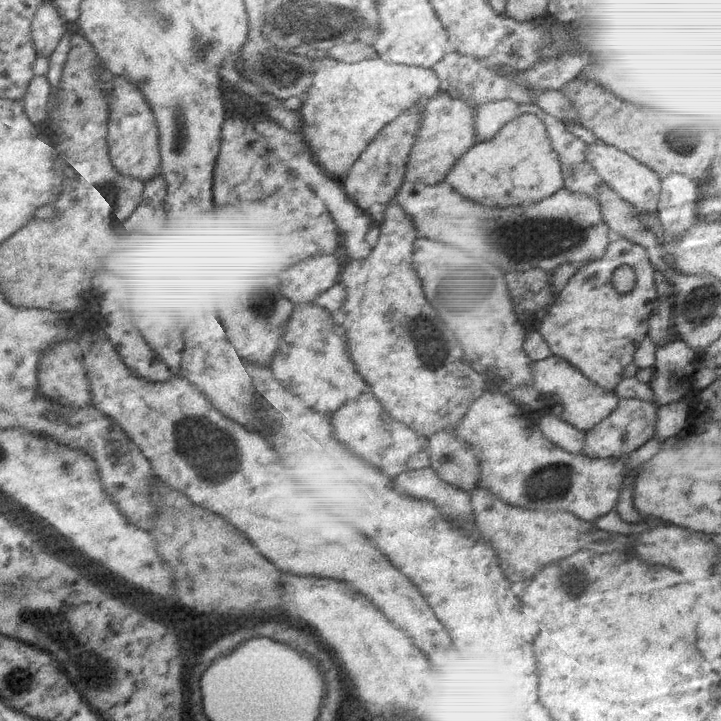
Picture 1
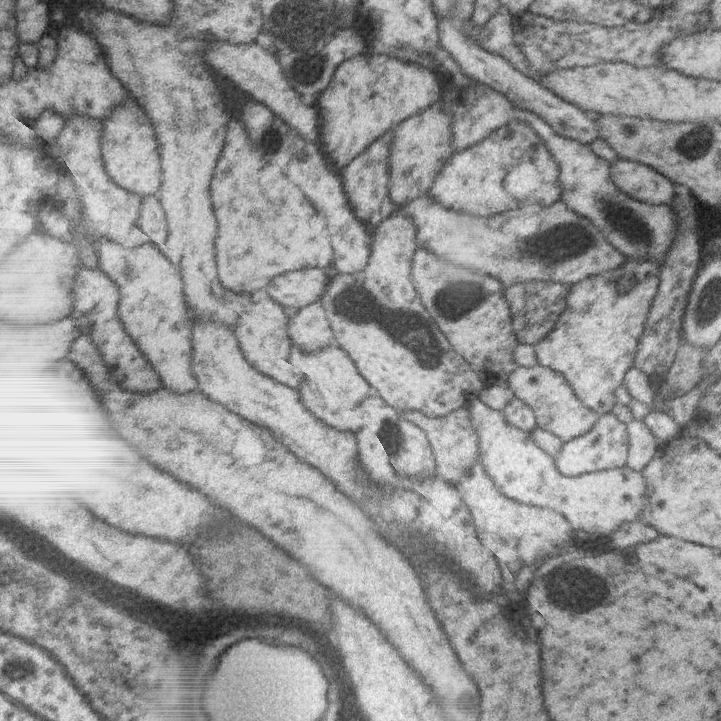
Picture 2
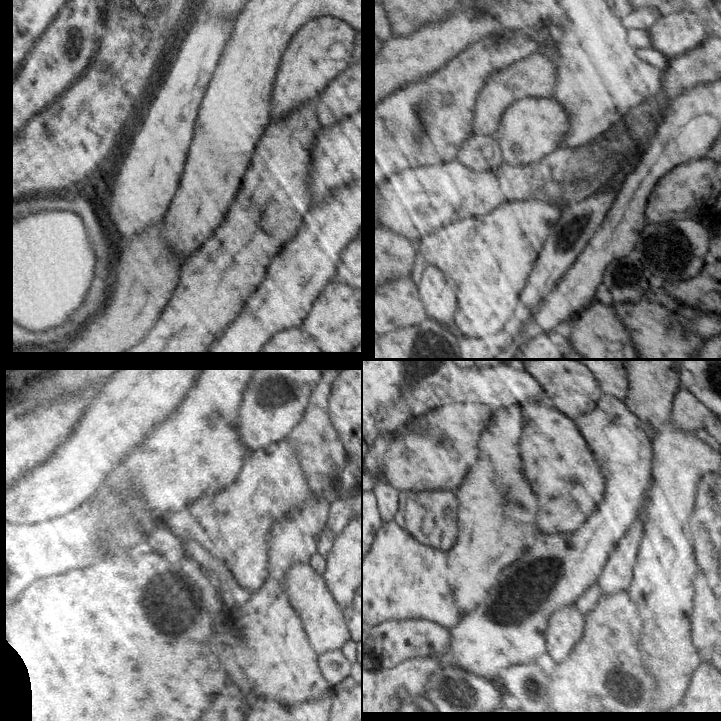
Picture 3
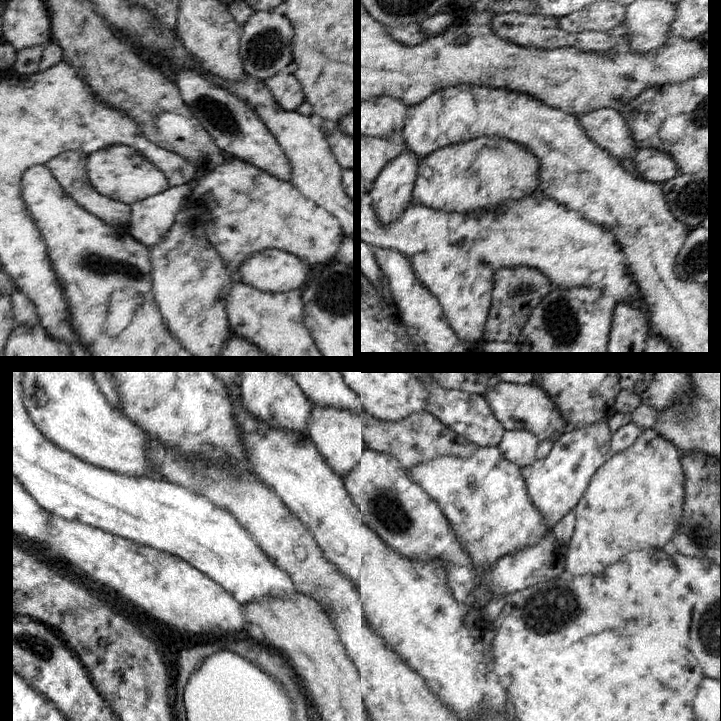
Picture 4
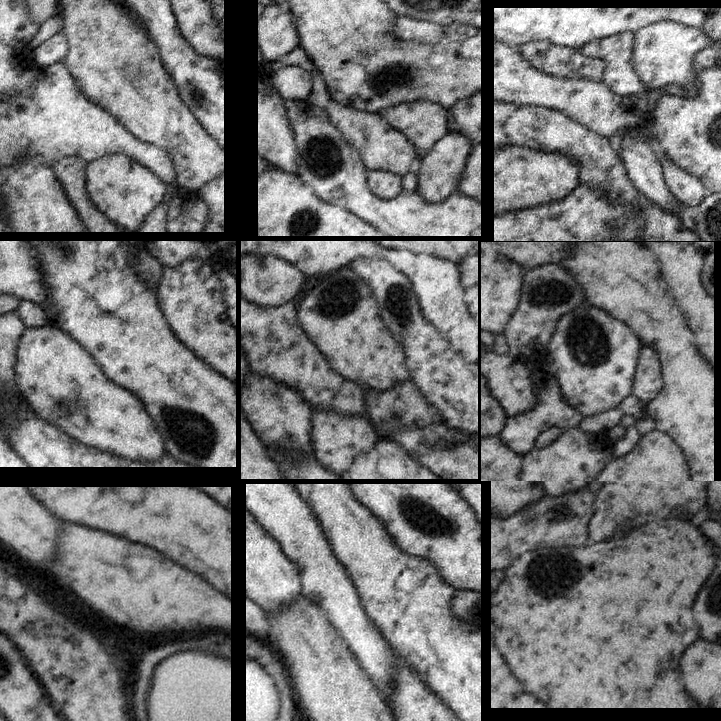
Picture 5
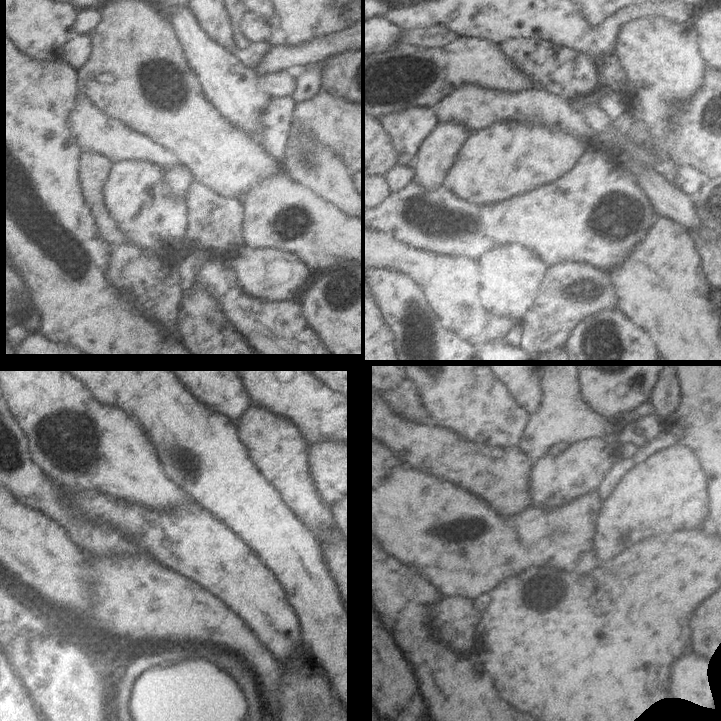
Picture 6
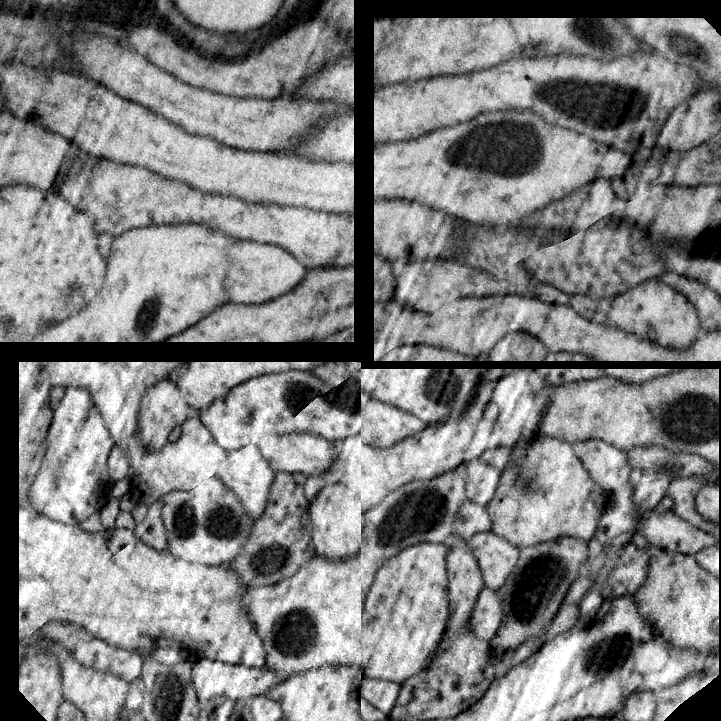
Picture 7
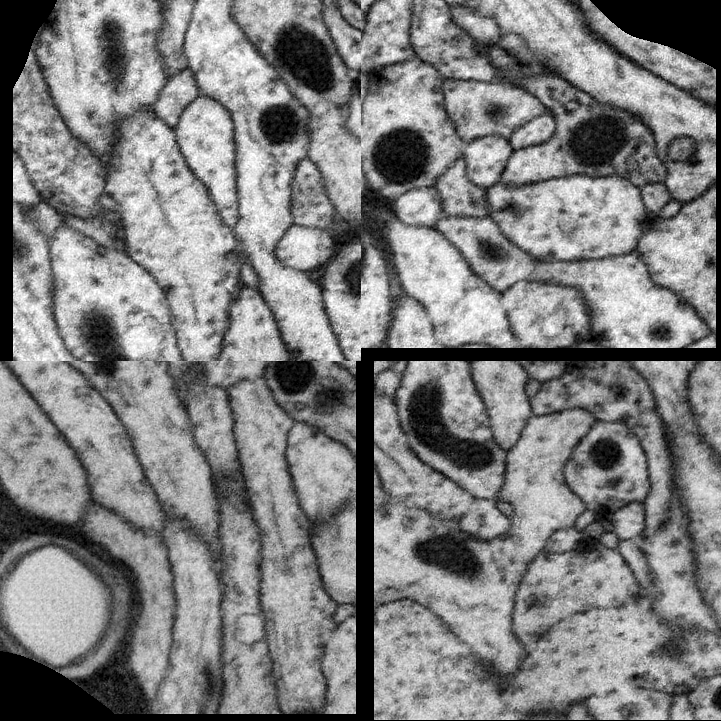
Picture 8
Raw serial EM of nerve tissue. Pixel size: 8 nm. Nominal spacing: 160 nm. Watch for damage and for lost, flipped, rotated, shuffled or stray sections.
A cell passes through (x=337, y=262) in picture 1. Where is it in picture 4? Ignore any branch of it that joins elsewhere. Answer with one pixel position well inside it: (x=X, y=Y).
(x=268, y=271)

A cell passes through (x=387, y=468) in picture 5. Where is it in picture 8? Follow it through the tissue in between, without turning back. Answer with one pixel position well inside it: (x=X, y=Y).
(x=394, y=552)

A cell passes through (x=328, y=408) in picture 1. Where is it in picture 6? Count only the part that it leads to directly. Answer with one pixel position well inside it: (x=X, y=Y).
(x=336, y=467)

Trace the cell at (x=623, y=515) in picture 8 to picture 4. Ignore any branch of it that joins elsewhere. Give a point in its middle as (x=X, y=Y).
(x=627, y=336)

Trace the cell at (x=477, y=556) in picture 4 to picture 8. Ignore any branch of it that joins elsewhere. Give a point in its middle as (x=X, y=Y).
(x=269, y=124)

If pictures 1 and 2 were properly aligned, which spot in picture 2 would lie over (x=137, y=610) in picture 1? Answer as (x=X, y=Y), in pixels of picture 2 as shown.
(x=141, y=608)

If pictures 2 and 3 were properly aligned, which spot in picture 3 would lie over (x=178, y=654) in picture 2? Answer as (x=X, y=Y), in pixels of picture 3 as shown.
(x=83, y=190)

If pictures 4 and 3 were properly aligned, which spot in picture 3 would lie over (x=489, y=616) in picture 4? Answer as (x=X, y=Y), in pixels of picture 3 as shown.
(x=160, y=524)

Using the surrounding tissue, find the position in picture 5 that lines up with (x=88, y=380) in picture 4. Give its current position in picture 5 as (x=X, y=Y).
(x=86, y=353)

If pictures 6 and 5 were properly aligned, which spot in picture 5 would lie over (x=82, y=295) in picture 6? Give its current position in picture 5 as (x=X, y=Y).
(x=71, y=288)

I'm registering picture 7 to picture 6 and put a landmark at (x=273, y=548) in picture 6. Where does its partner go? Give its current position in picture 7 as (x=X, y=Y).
(x=274, y=170)

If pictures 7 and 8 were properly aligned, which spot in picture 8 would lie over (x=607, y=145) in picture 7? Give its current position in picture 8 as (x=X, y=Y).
(x=52, y=234)

